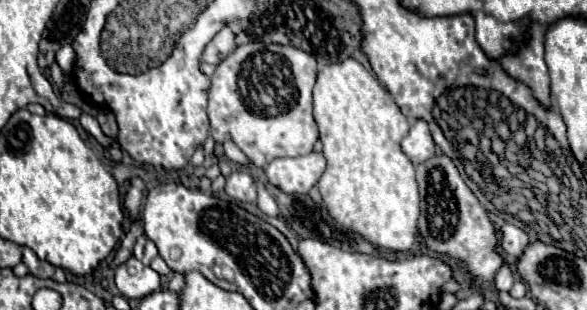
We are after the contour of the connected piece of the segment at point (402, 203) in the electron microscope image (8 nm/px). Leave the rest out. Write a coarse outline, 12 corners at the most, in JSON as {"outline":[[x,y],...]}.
{"outline":[[357,60],[313,88],[329,216],[373,246],[417,238],[409,130]]}

